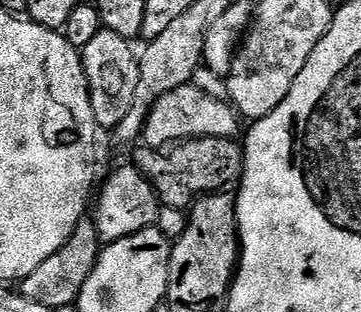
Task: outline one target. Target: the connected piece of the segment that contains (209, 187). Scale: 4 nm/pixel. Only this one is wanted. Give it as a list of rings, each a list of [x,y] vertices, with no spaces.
[[[203,136],[197,140],[186,140],[167,151],[143,146],[137,148],[134,167],[156,187],[161,205],[170,208],[191,209],[201,196],[235,185],[244,171],[244,154],[235,139]]]

